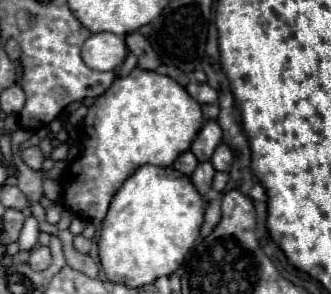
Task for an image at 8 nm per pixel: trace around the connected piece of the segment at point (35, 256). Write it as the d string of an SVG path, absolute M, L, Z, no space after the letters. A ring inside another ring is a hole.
M38 246L34 250L30 250L30 258L28 258L28 266L36 272L40 270L46 270L52 262L52 256L50 256L50 250L46 246Z

